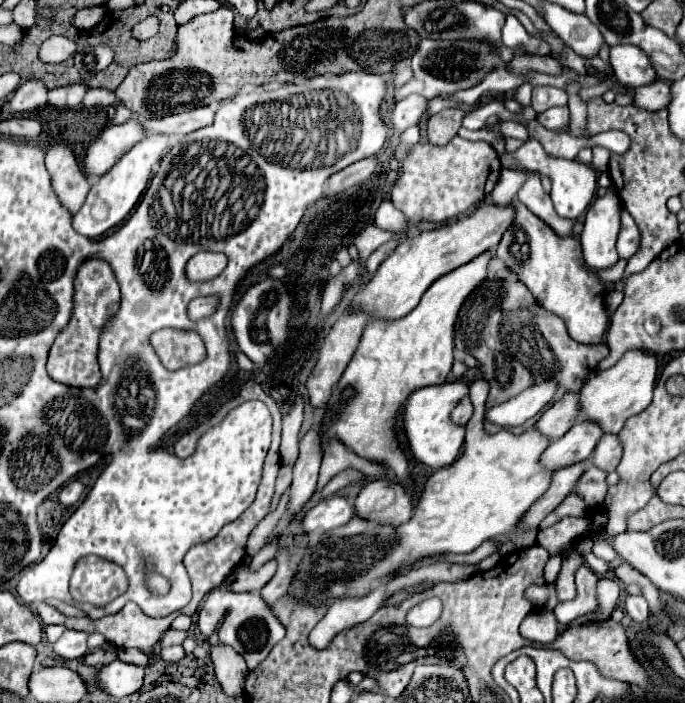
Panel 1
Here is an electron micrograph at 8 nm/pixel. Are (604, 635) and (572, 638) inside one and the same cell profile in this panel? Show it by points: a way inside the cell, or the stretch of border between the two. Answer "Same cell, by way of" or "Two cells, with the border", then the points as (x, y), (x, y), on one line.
Same cell, by way of (588, 633)

